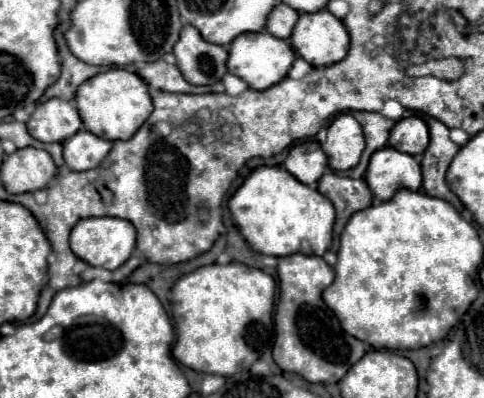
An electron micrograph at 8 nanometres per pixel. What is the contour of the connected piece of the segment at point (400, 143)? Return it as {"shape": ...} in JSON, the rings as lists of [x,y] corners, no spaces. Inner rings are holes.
{"shape":[[[407,117],[391,129],[389,145],[407,155],[421,155],[429,145],[429,129],[419,117]]]}

